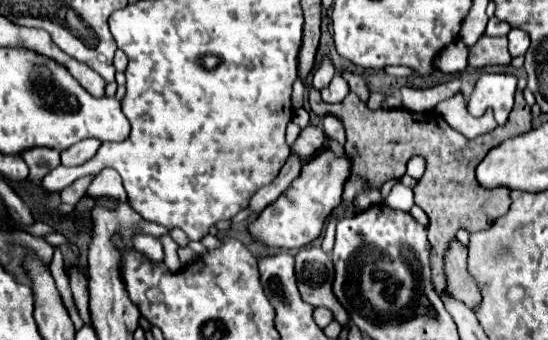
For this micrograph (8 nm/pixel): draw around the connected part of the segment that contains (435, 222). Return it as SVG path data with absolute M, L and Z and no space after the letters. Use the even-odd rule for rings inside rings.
M316 89L310 91L310 109L318 115L334 115L344 123L346 129L346 145L344 153L352 163L352 175L344 183L344 199L352 201L366 181L380 187L390 177L400 177L406 171L406 161L412 155L422 155L426 159L426 173L420 179L420 207L430 217L428 241L430 241L430 259L432 259L432 283L436 291L442 295L446 289L446 275L442 269L442 257L448 249L448 241L456 235L458 229L466 231L482 231L494 223L494 219L502 217L510 209L510 191L492 193L478 185L474 177L476 165L484 159L484 155L510 137L518 137L532 129L530 105L524 101L522 91L516 91L514 109L506 121L506 125L496 127L490 133L484 133L472 141L456 133L438 113L412 113L406 109L386 109L372 111L360 99L346 99L346 107L336 107L324 103Z

